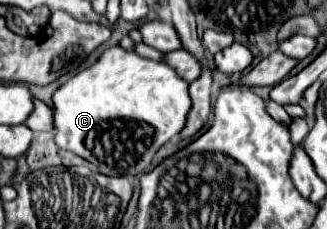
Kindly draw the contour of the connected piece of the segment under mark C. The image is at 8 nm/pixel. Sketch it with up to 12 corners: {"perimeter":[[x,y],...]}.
{"perimeter":[[120,46],[54,92],[56,144],[142,174],[188,84]]}

